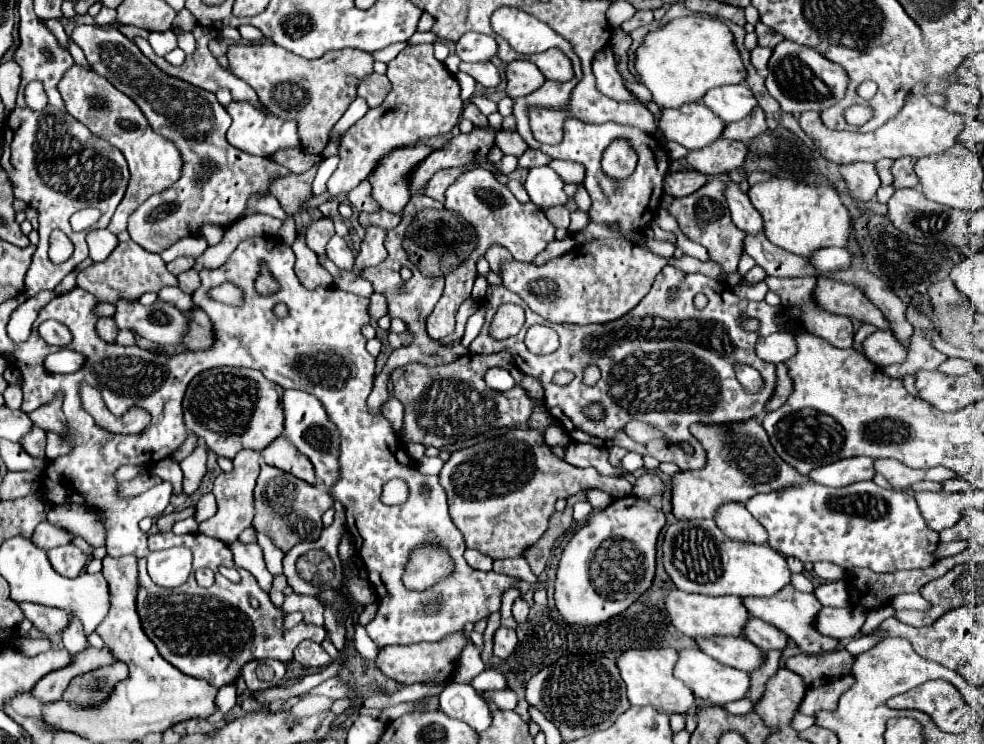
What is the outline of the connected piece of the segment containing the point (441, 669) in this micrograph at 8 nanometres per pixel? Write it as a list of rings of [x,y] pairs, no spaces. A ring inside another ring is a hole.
[[[463,631],[456,632],[441,640],[441,642],[419,642],[413,646],[385,646],[379,652],[377,666],[383,670],[385,676],[401,682],[401,684],[415,684],[415,682],[429,682],[429,680],[449,680],[457,666],[457,658],[467,644]],[[393,654],[393,656],[391,656]]]

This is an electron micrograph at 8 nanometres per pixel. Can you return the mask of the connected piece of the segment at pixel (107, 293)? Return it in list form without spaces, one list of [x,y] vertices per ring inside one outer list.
[[[133,240],[119,242],[119,246],[105,258],[103,262],[95,262],[89,268],[81,270],[77,276],[77,286],[91,292],[101,302],[115,302],[119,296],[129,296],[129,300],[137,300],[145,292],[159,292],[163,286],[175,286],[177,278],[165,268],[165,262],[159,254],[151,254],[143,250]]]

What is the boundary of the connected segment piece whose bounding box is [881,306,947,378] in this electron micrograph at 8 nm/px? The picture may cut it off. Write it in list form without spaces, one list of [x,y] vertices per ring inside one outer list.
[[[907,306],[907,320],[915,328],[915,338],[911,340],[907,360],[903,364],[895,364],[895,366],[881,368],[887,376],[893,376],[893,378],[903,378],[903,376],[909,376],[909,374],[917,374],[919,370],[935,372],[947,360],[947,356],[941,354],[941,352],[937,352],[931,346],[931,342],[925,338],[925,334],[923,334],[925,328],[935,330],[935,326],[925,316],[917,314],[911,306]]]

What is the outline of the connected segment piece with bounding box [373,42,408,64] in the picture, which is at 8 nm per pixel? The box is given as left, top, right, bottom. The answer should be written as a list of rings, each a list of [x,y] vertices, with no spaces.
[[[399,42],[395,44],[391,44],[381,50],[378,50],[373,53],[373,57],[375,61],[381,61],[383,63],[389,63],[391,60],[396,58],[396,56],[408,46],[407,42]]]

